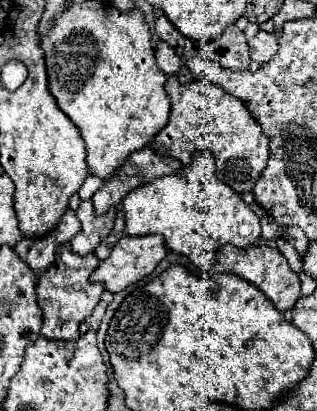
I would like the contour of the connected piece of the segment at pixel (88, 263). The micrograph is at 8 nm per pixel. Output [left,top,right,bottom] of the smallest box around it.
[37,254,103,340]

